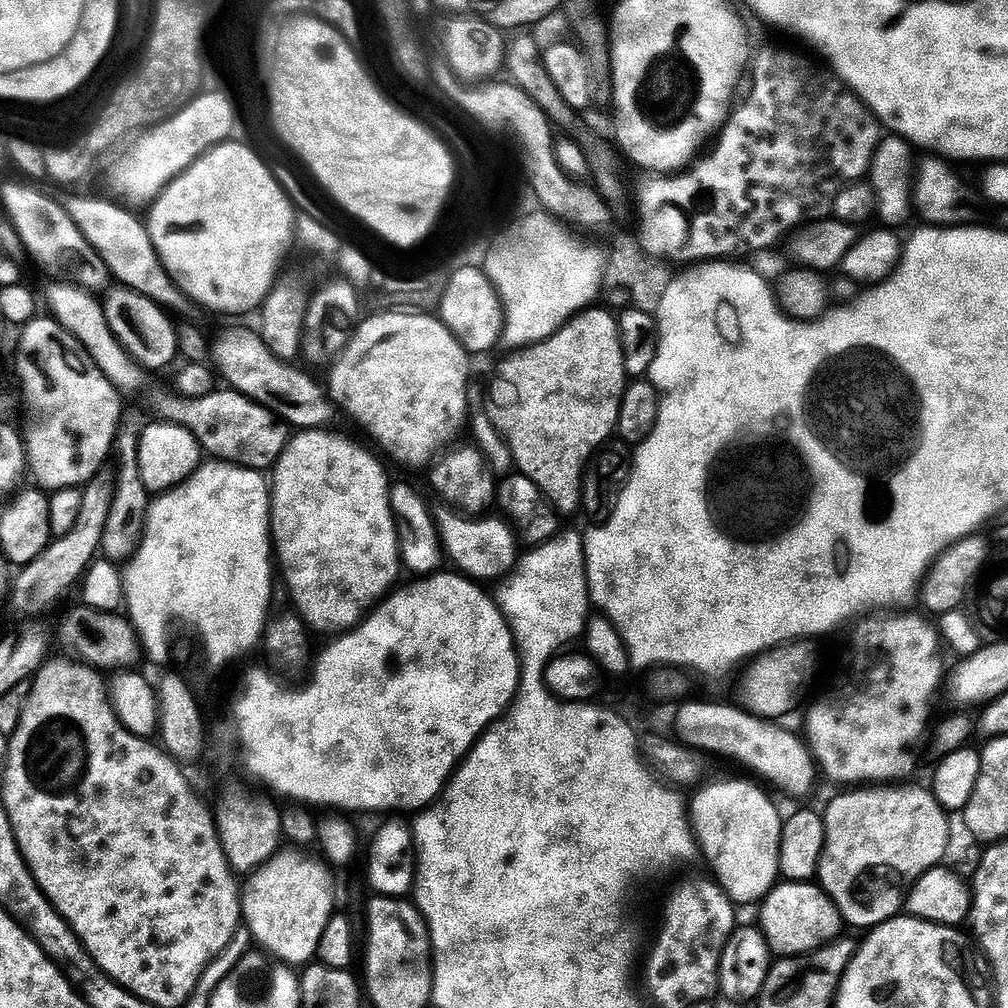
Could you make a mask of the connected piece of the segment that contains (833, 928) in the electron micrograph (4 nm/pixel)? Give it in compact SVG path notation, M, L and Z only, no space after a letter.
M780 882L762 901L759 927L777 957L803 956L817 952L841 935L842 919L836 904L824 889L812 882Z

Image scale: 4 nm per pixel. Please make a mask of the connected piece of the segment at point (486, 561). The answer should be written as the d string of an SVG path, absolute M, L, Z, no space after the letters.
M451 506L440 507L444 508L437 507L434 512L437 527L440 530L440 540L444 543L447 559L453 560L457 564L453 565L463 575L477 582L496 579L499 581L517 567L515 536L517 533L507 519L499 515L492 516L493 514L485 515L483 518L473 518Z

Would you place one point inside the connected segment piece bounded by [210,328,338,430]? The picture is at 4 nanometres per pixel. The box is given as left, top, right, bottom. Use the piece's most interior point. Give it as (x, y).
(254, 371)

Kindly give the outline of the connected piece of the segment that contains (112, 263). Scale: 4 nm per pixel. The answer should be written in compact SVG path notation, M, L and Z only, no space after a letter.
M76 200L67 205L67 210L72 221L82 230L86 242L90 242L90 246L102 258L111 277L119 285L142 293L173 313L193 311L194 305L188 295L172 283L172 276L160 260L158 250L150 238L147 223L141 217L139 220L126 212L123 205L108 200Z

